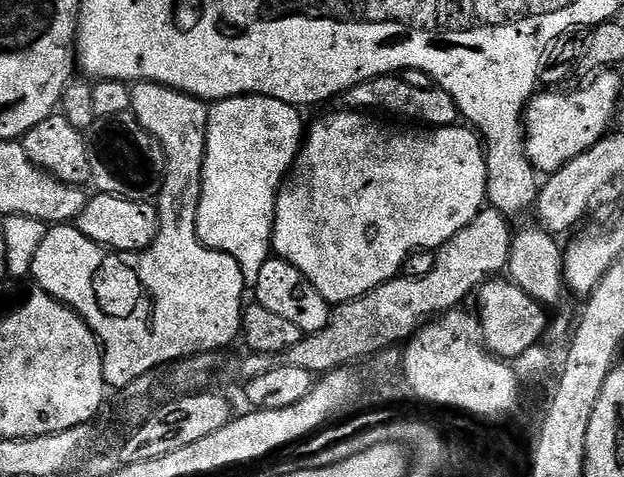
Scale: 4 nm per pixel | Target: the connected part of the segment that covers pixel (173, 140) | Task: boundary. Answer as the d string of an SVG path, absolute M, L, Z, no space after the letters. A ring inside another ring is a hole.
M137 83L132 88L131 115L136 117L143 128L159 133L168 166L164 174L164 188L158 200L164 204L200 203L200 180L204 177L204 151L208 137L208 109L205 101L196 96L188 96L178 89L154 83ZM184 136L192 136L192 149L184 145Z

